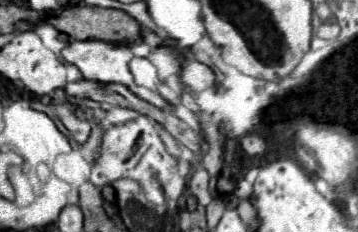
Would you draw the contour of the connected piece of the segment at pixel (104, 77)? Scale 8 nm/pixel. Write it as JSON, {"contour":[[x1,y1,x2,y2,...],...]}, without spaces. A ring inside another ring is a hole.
{"contour":[[73,40,73,42,69,42,69,44,61,50,61,56,63,56,65,62,77,66,85,80,95,80,95,82,103,82,103,84,107,84,107,82,119,82,119,84,129,86,139,98,145,98,147,102,151,102,151,104,155,104,155,106,161,106,161,108,165,106,165,102,163,102,155,92,147,92,147,90,137,88,137,86,133,84,133,76,131,76,129,66,127,66,129,60,133,58,133,52,131,52,131,48,125,46,125,44,111,44,111,42,101,42,101,40,85,40,85,42]]}

